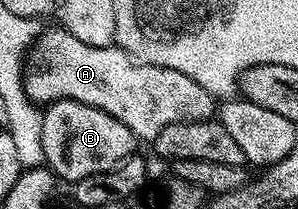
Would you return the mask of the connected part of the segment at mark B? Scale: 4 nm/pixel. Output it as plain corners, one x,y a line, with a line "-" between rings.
53,101
42,110
42,115
41,147
46,168
50,169
56,178
63,180
64,177
68,183
116,169
136,152
137,139
133,135
133,131
129,131
129,127
125,127
125,123
121,123
121,119
113,119
113,115
109,115
97,107
89,107
80,101

